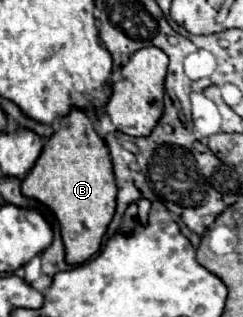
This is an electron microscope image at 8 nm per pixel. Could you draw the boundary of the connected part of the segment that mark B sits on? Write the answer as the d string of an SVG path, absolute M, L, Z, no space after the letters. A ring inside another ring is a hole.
M71 108L71 112L63 116L63 128L53 132L45 142L37 162L21 180L21 190L25 196L45 204L59 220L65 260L69 264L83 264L99 250L103 234L115 214L117 188L109 150L87 112Z

